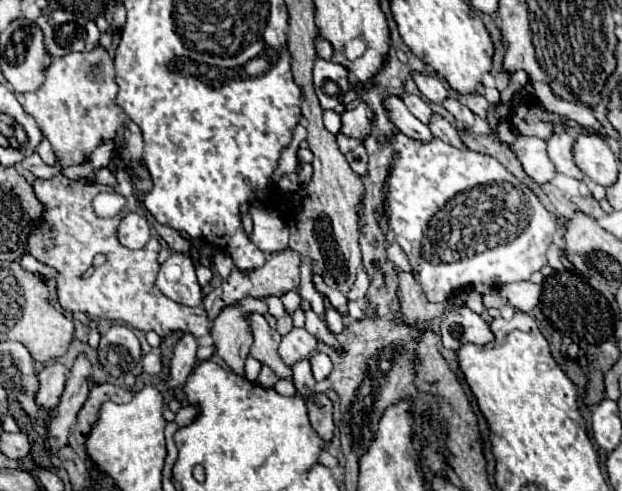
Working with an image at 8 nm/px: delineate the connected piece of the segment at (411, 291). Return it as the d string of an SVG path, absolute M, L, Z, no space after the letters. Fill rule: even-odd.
M400 273L400 277L402 283L398 293L400 293L400 305L402 305L402 313L406 315L406 321L424 321L424 319L444 315L448 299L444 299L442 303L430 303L412 273Z

